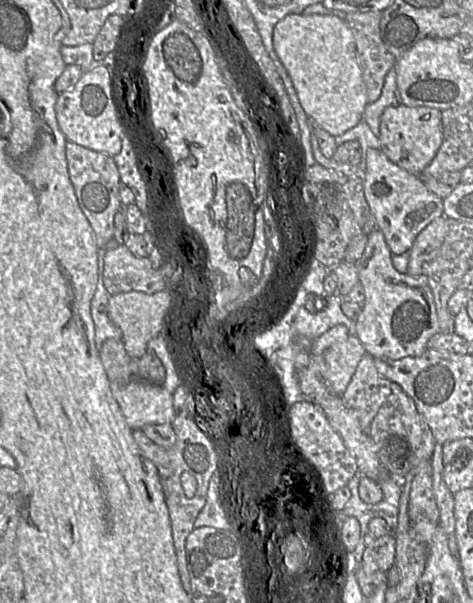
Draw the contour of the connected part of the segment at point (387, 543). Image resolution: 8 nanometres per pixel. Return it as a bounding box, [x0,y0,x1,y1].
[361,534,396,573]

